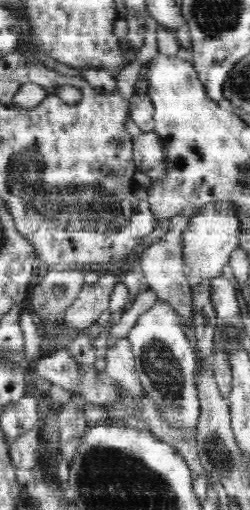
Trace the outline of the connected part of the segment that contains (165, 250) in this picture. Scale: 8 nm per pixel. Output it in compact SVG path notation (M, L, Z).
M176 215L169 217L170 229L166 231L164 237L157 240L149 248L144 249L140 258L136 258L141 264L141 271L144 272L149 288L156 293L158 299L171 304L184 321L191 324L192 306L195 305L195 296L186 277L185 259L182 254L183 232L189 228L190 217Z

